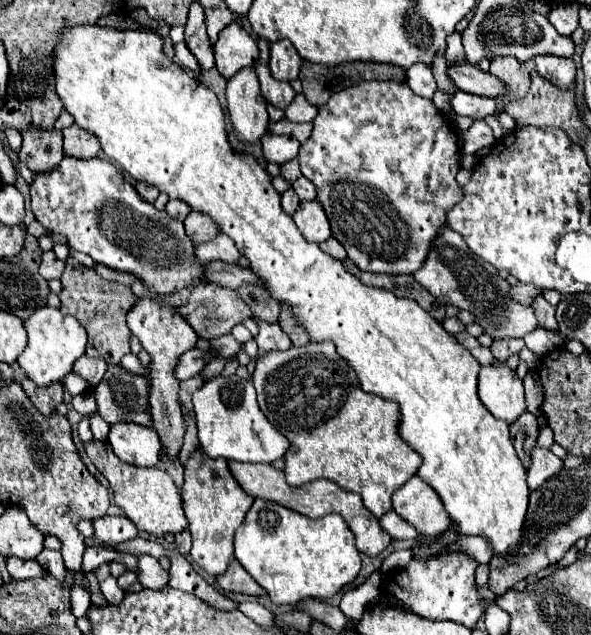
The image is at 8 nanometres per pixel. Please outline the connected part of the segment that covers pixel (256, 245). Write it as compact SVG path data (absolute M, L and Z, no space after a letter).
M75 25L75 27L63 27L63 33L61 33L61 41L55 45L53 49L53 77L55 77L55 93L57 97L61 99L63 103L63 109L67 113L71 113L71 117L75 119L75 125L93 133L99 143L101 143L101 149L105 151L105 155L117 163L121 169L125 169L131 177L135 177L137 181L145 181L149 185L155 185L159 191L167 193L171 199L181 199L185 203L191 205L191 209L197 209L205 215L209 215L215 223L221 225L221 231L227 233L229 237L233 237L235 245L239 247L239 251L251 261L251 269L257 273L257 277L265 283L265 289L269 291L269 295L279 301L279 303L289 303L295 317L301 321L301 325L309 331L309 337L311 341L333 341L335 347L337 347L337 353L353 365L359 381L361 381L361 387L367 391L367 393L373 393L373 395L381 395L383 399L391 399L391 401L397 401L399 407L401 407L401 437L415 449L419 451L419 455L423 457L423 465L419 467L419 477L429 485L433 487L433 491L441 497L443 505L445 505L445 511L449 513L449 519L453 523L453 527L457 529L457 533L461 535L481 535L485 539L491 541L491 547L493 547L493 553L495 555L509 555L513 553L513 549L517 545L521 545L521 539L523 539L523 523L525 523L525 515L527 515L527 503L529 503L529 489L527 489L527 471L521 463L521 459L517 457L515 449L513 449L513 443L509 439L509 425L501 419L495 419L479 401L477 397L477 373L479 373L479 361L463 347L455 341L455 337L451 333L447 333L441 323L433 321L433 317L429 317L429 313L425 313L417 303L409 301L409 299L399 299L395 297L393 293L385 291L385 289L377 289L377 287L367 287L363 285L355 275L347 273L345 267L341 265L341 261L329 257L327 253L323 253L319 249L317 243L309 243L297 229L297 225L293 223L293 219L289 215L283 213L281 209L281 195L275 191L275 187L271 185L271 179L269 179L269 173L255 161L253 155L241 155L241 153L235 153L229 145L229 139L227 139L227 129L225 129L225 115L223 115L223 109L217 101L217 95L203 87L189 71L185 71L179 63L175 63L173 59L169 59L163 49L163 39L155 33L155 31L149 31L149 29L125 29L125 31L119 31L119 29L113 29L113 27L99 27L99 25Z

